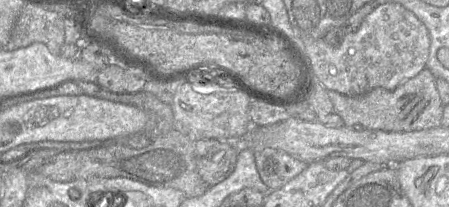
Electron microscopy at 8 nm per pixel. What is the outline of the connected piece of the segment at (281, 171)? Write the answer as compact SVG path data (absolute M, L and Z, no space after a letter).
M273 148L255 151L254 155L260 178L271 191L283 187L308 165L284 151Z

